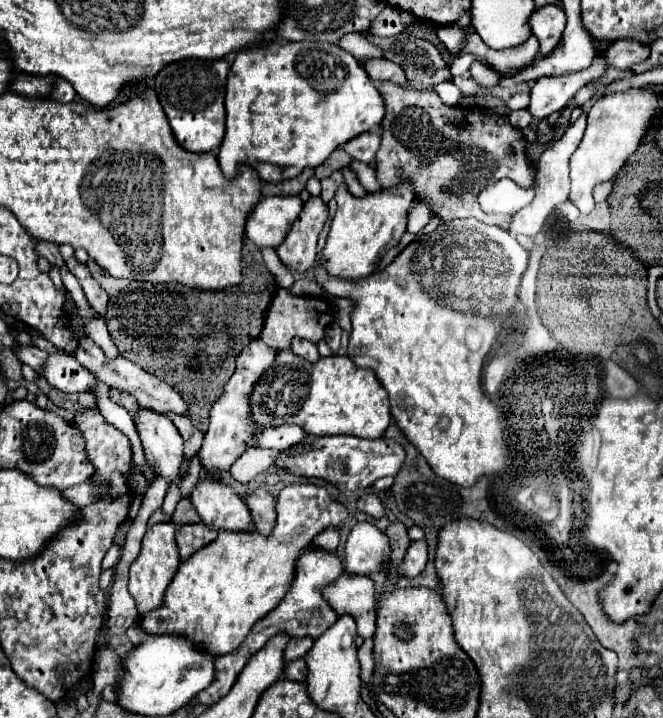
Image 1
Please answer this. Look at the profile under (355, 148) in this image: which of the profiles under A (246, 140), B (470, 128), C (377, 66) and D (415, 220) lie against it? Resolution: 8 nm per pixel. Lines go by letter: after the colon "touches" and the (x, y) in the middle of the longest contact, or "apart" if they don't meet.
A: touches (358, 135)
B: touches (379, 147)
C: apart
D: apart

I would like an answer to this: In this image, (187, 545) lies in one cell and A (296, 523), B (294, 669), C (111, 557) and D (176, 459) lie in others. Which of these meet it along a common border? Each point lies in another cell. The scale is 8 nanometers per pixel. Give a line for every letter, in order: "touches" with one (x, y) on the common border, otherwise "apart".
A: touches (201, 548)
B: apart
C: apart
D: apart

